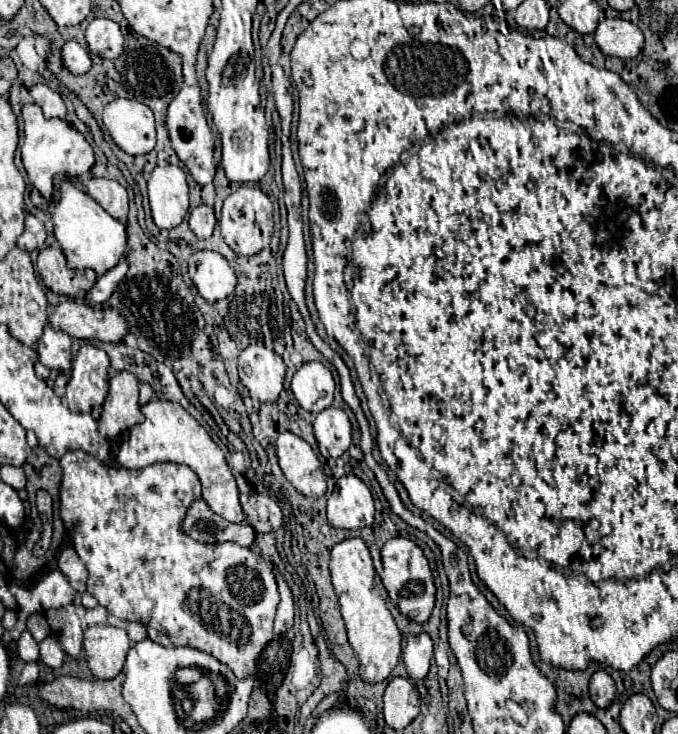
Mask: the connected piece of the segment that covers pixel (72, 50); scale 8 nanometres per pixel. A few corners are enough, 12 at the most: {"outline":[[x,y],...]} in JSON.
{"outline":[[64,44],[62,62],[76,76],[92,68],[88,50]]}

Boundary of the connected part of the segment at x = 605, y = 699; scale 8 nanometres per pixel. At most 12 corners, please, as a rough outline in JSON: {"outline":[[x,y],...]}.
{"outline":[[598,668],[590,678],[590,698],[598,708],[614,700],[616,684]]}

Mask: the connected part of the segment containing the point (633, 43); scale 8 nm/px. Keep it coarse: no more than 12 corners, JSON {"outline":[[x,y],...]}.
{"outline":[[624,18],[600,20],[594,40],[604,54],[636,58],[642,30]]}

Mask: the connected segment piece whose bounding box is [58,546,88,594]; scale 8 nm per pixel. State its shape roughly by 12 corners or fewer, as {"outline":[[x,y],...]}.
{"outline":[[72,546],[58,556],[62,574],[80,594],[86,592],[88,570]]}

